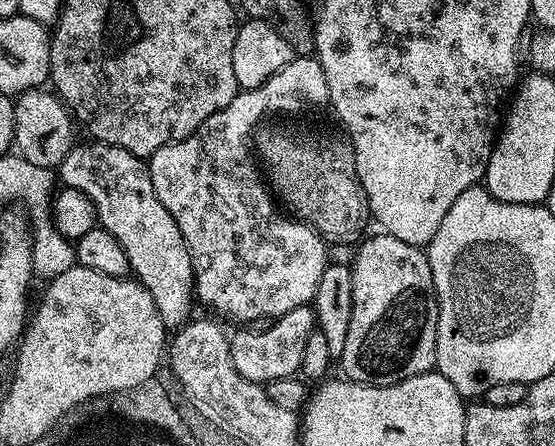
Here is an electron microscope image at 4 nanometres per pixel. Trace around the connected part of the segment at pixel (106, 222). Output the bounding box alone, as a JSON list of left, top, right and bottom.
[58,141,194,328]

